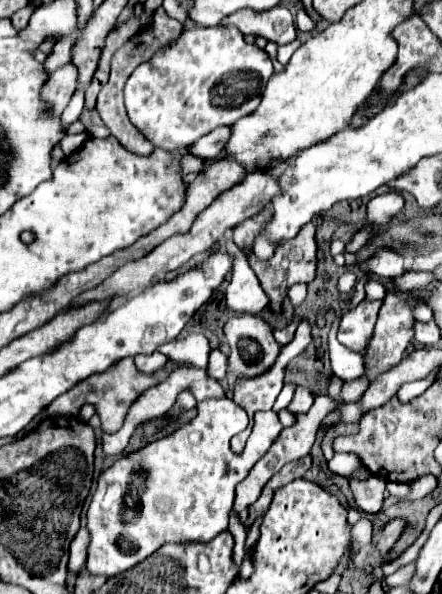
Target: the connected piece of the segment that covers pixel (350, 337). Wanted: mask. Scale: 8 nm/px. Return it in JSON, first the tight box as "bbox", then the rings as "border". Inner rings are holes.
{"bbox":[338,300,382,354],"border":[[[364,300],[354,310],[346,312],[340,320],[338,342],[344,344],[348,350],[362,354],[368,346],[368,340],[372,338],[380,306],[382,300],[374,300],[374,302]]]}

